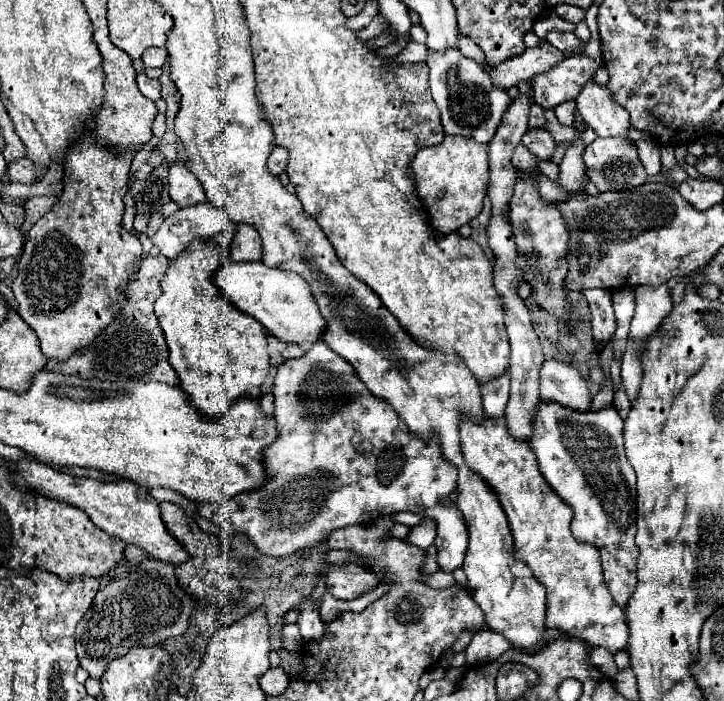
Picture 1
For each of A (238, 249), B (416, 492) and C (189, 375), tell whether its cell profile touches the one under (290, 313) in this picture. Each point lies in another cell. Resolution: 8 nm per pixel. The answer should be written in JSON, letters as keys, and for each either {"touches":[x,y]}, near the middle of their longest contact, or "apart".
{"A":{"touches":[244,260]},"B":{"touches":[312,345]},"C":{"touches":[232,302]}}

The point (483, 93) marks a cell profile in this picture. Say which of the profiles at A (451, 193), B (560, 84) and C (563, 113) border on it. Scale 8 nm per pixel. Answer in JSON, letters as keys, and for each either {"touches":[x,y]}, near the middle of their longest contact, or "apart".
{"A":{"touches":[468,136]},"B":"apart","C":"apart"}

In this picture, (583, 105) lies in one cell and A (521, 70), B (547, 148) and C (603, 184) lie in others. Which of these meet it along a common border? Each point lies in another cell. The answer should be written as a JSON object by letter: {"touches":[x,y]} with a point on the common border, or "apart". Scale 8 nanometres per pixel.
{"A":"apart","B":"apart","C":{"touches":[614,136]}}

